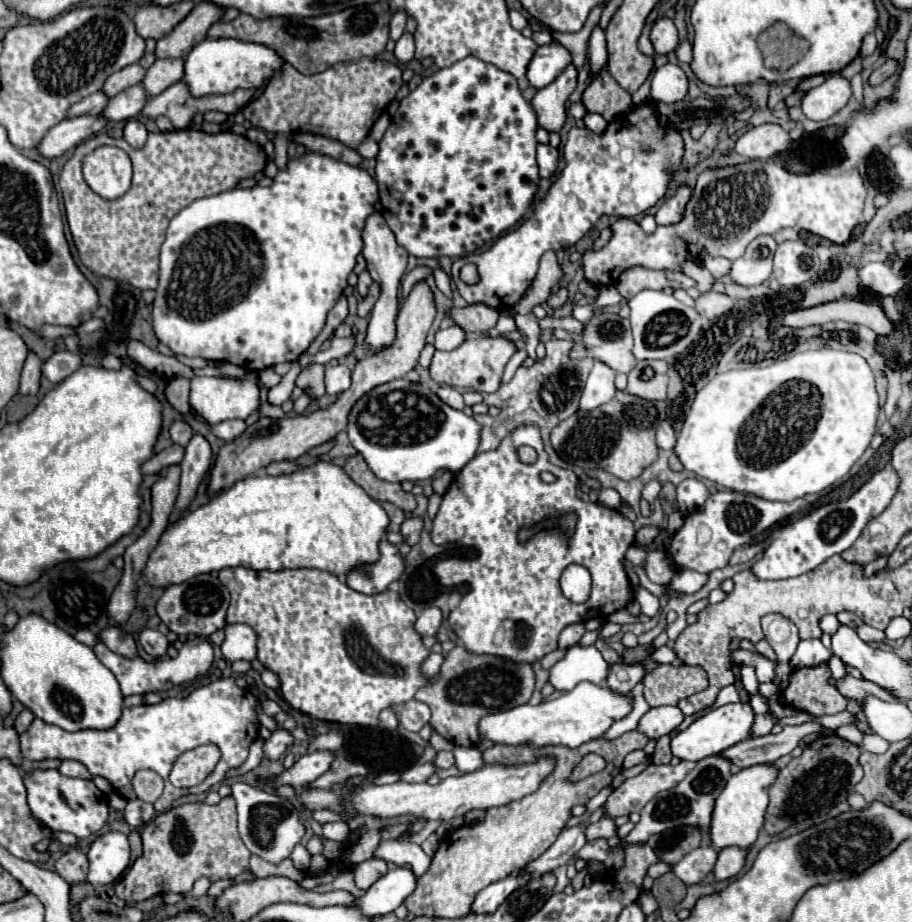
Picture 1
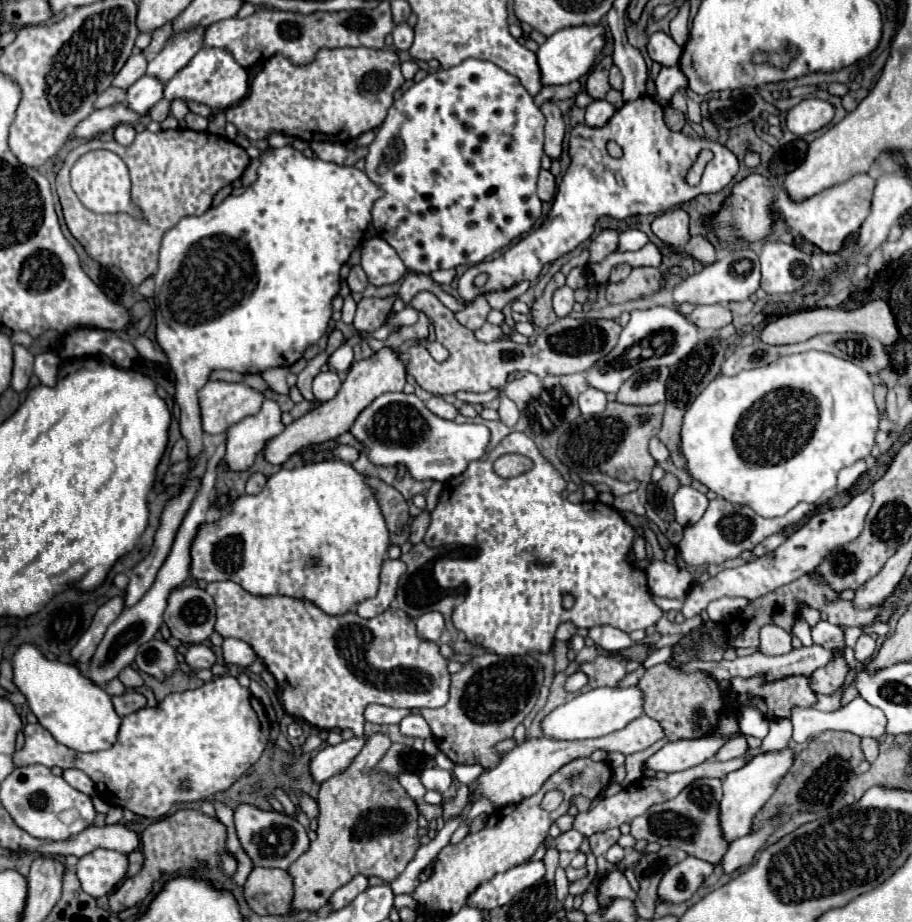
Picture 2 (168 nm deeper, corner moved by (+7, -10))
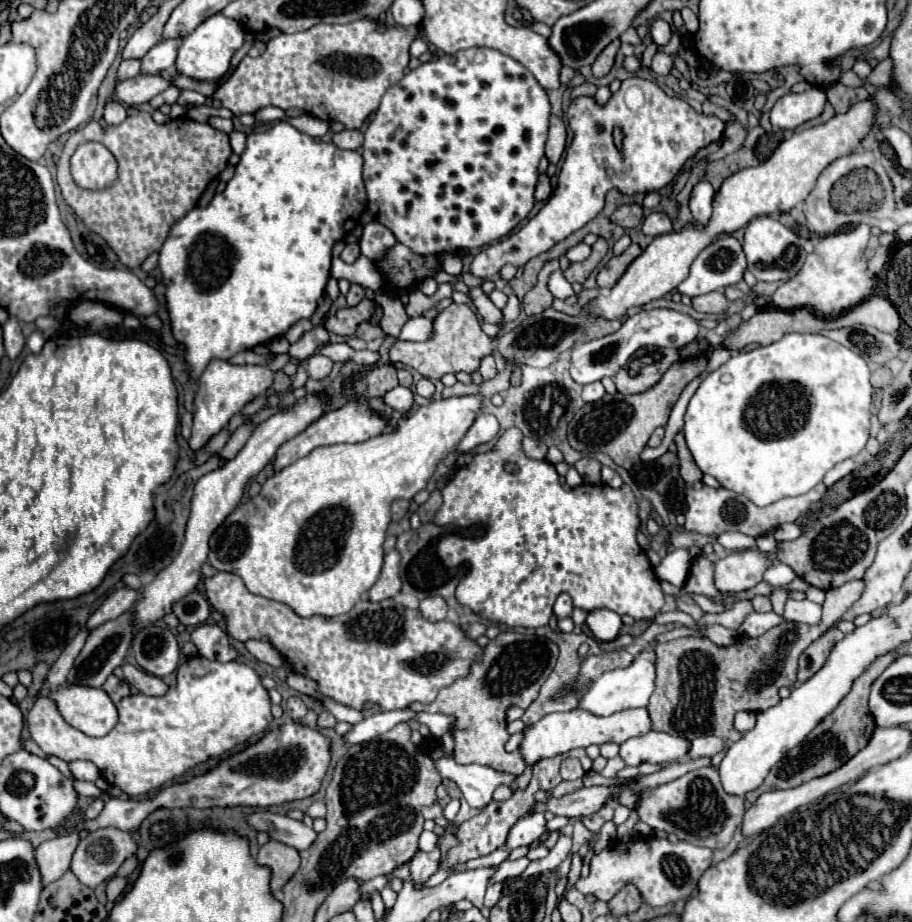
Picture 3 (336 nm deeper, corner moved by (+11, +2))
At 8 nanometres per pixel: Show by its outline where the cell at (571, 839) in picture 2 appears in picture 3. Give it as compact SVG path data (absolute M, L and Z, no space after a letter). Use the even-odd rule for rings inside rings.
M533 812L533 814L527 814L523 816L515 828L511 828L509 836L507 836L507 848L513 850L513 848L519 848L519 846L531 846L533 842L537 842L547 830L545 826L545 816L543 812Z

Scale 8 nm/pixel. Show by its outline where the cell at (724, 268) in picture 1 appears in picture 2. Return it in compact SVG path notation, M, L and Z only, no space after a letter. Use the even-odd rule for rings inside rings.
M691 236L691 240L685 244L685 252L693 256L695 260L701 260L701 264L711 264L717 260L717 252L707 236Z

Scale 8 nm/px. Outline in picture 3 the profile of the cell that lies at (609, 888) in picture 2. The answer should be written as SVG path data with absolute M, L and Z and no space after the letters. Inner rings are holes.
M637 838L637 840L629 840L627 844L619 842L615 848L607 848L599 854L595 854L591 858L591 872L587 878L581 878L575 888L583 894L593 894L597 900L611 900L627 882L633 882L639 892L643 894L643 900L651 906L665 906L677 900L687 900L693 890L697 888L697 882L701 878L701 874L711 866L711 850L709 848L699 848L693 846L689 842L677 842L671 844L669 840L655 840L655 838Z

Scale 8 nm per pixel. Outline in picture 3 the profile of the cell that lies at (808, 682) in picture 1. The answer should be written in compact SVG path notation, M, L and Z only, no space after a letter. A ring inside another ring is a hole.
M851 580L839 588L827 590L827 598L823 602L823 620L815 628L807 624L785 622L759 638L739 638L729 648L719 648L709 638L693 636L657 644L653 648L657 678L647 706L653 730L679 734L687 740L703 734L715 734L733 740L737 736L733 728L735 712L763 712L771 706L777 706L781 702L779 688L793 688L797 682L797 660L803 650L827 628L831 628L843 616L843 612L853 606L853 602L859 600L863 588L863 580Z

